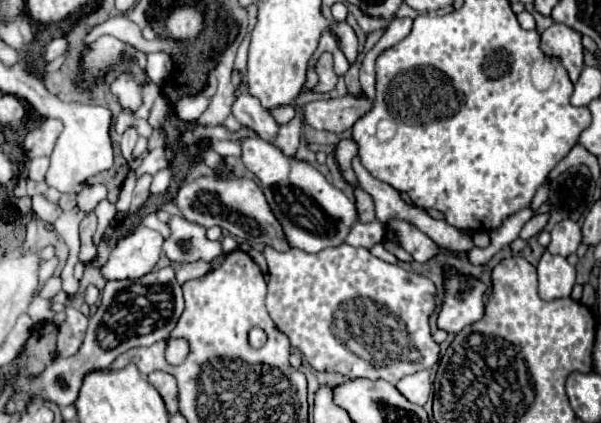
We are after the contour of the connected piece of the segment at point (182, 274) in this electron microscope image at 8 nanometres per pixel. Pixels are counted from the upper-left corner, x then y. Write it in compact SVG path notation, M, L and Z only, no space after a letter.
M198 260L196 264L178 264L176 266L176 278L178 278L180 284L184 284L186 280L204 276L210 268L212 268L212 264L210 262L204 262L204 260Z

